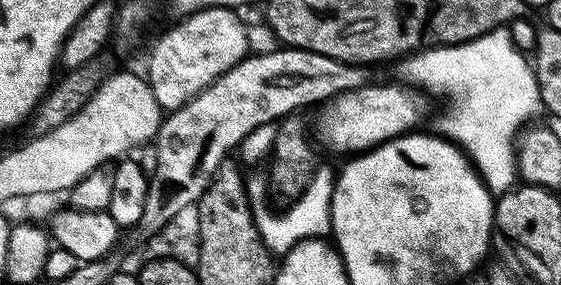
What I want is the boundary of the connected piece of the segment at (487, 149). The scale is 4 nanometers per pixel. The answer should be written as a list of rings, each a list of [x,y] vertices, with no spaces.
[[[502,27],[457,45],[423,48],[404,56],[397,65],[400,75],[404,77],[400,78],[408,86],[418,87],[423,91],[432,89],[435,93],[452,97],[451,110],[440,119],[438,132],[467,154],[479,176],[495,195],[505,193],[516,184],[517,138],[524,126],[534,122],[538,118],[535,116],[543,109],[543,101],[539,98],[539,80],[535,77],[534,68],[529,64],[528,58],[526,61],[523,57],[526,56],[512,45],[510,32]]]

